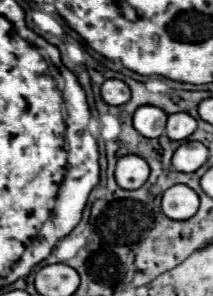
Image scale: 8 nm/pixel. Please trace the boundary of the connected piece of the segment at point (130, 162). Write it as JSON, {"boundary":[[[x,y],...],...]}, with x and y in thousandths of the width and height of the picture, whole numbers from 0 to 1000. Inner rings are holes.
{"boundary":[[[587,524],[549,544],[540,564],[540,611],[577,639],[653,639],[700,591],[690,544],[643,524]]]}

